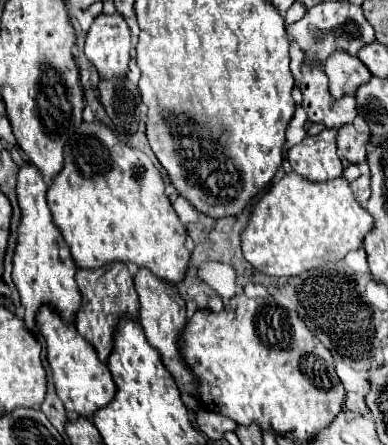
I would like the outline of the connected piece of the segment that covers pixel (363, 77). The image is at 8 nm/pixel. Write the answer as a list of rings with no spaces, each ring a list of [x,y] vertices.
[[[336,51],[330,55],[330,59],[324,65],[324,71],[330,79],[330,93],[334,99],[342,99],[346,95],[356,95],[360,83],[368,83],[372,79],[372,73],[364,67],[364,63],[356,57],[350,57],[342,51]]]

